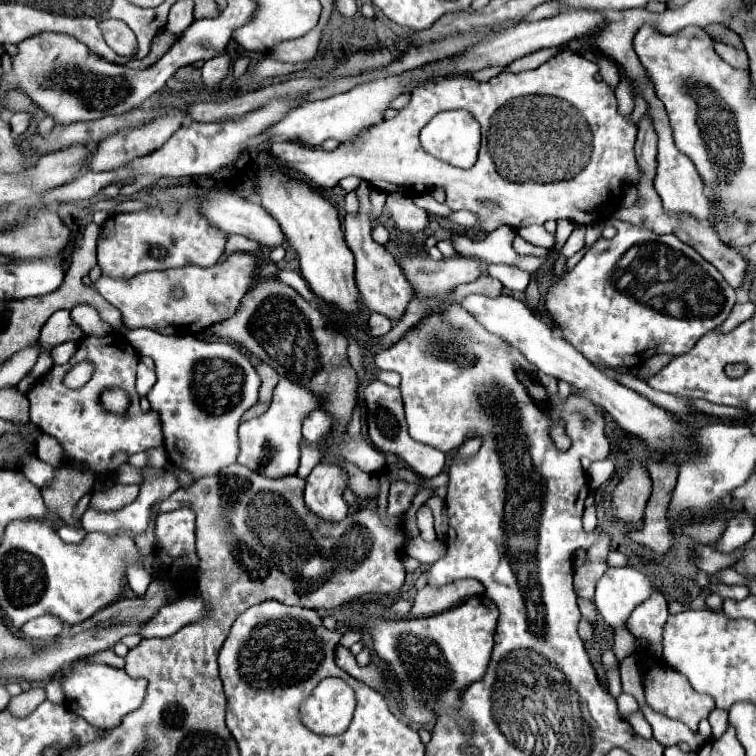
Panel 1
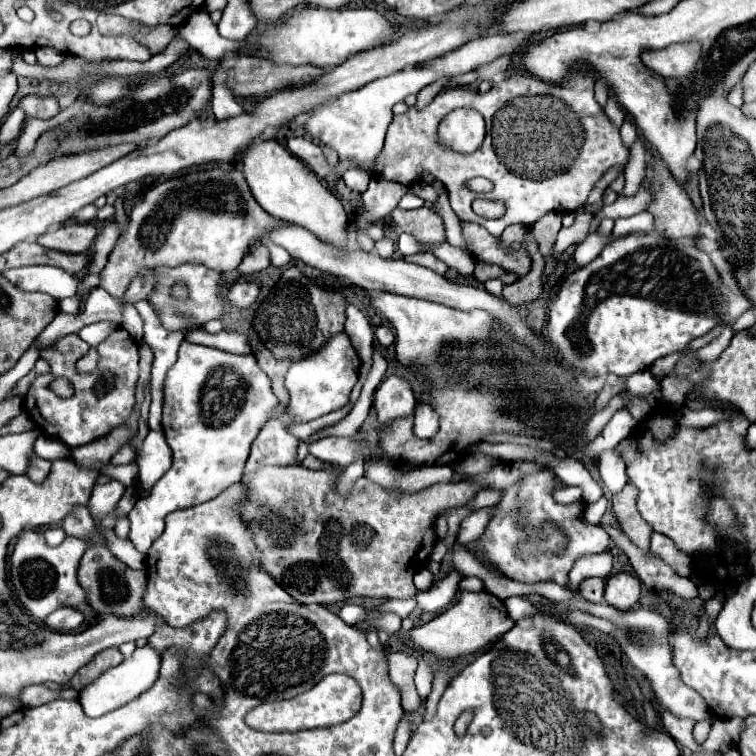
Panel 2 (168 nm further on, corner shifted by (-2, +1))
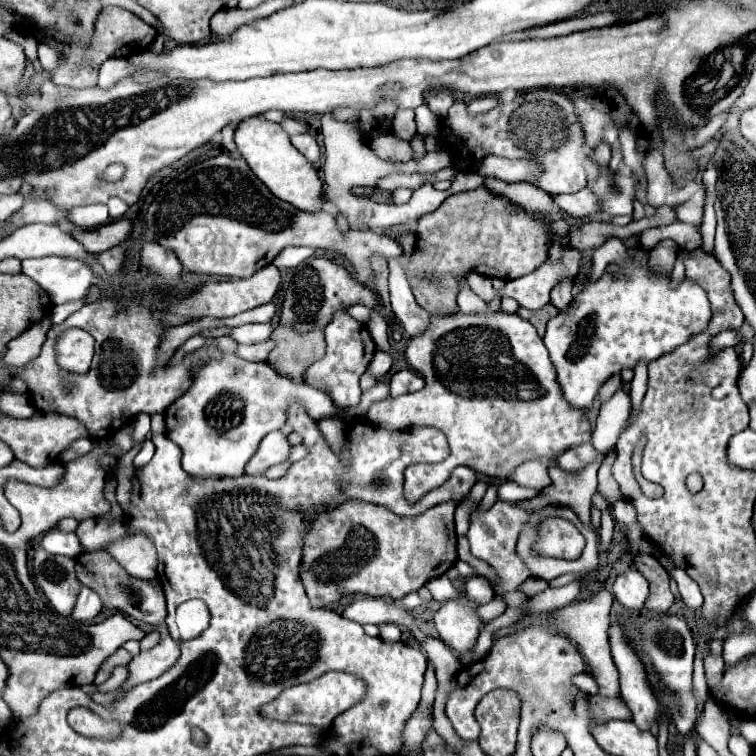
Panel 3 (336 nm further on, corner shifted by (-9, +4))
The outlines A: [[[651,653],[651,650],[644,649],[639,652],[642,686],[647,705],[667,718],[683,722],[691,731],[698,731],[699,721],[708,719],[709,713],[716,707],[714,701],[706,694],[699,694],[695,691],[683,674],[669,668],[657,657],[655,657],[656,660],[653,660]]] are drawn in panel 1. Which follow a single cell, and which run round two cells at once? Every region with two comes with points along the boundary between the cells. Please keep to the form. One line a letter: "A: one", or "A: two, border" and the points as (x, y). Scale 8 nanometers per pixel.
A: one

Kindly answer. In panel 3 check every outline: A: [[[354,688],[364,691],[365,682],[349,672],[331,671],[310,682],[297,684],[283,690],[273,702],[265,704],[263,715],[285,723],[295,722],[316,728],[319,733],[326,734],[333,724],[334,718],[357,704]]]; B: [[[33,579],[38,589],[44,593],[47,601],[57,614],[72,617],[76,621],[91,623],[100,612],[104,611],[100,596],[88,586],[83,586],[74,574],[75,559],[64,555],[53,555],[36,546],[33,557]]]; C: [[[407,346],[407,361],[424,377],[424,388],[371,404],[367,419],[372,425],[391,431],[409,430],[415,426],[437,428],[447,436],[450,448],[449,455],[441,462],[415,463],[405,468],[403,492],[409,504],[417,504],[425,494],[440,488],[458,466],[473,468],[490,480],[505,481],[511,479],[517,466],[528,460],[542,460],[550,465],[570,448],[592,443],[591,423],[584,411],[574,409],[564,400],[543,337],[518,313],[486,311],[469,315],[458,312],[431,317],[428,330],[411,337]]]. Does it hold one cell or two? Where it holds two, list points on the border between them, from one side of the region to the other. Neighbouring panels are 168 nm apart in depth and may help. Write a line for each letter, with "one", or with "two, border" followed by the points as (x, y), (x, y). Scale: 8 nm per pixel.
A: one
B: two, border (81, 585), (70, 612), (71, 616)
C: one

